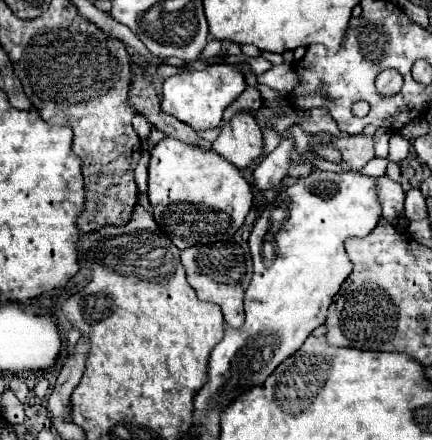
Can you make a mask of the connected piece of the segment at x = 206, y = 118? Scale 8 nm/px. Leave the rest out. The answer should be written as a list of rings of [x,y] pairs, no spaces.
[[[229,64],[209,66],[207,70],[201,70],[201,72],[177,74],[163,82],[161,108],[163,108],[163,112],[175,116],[177,120],[189,124],[195,130],[217,128],[221,124],[223,110],[245,90],[245,86],[247,84],[245,84],[243,74]]]

